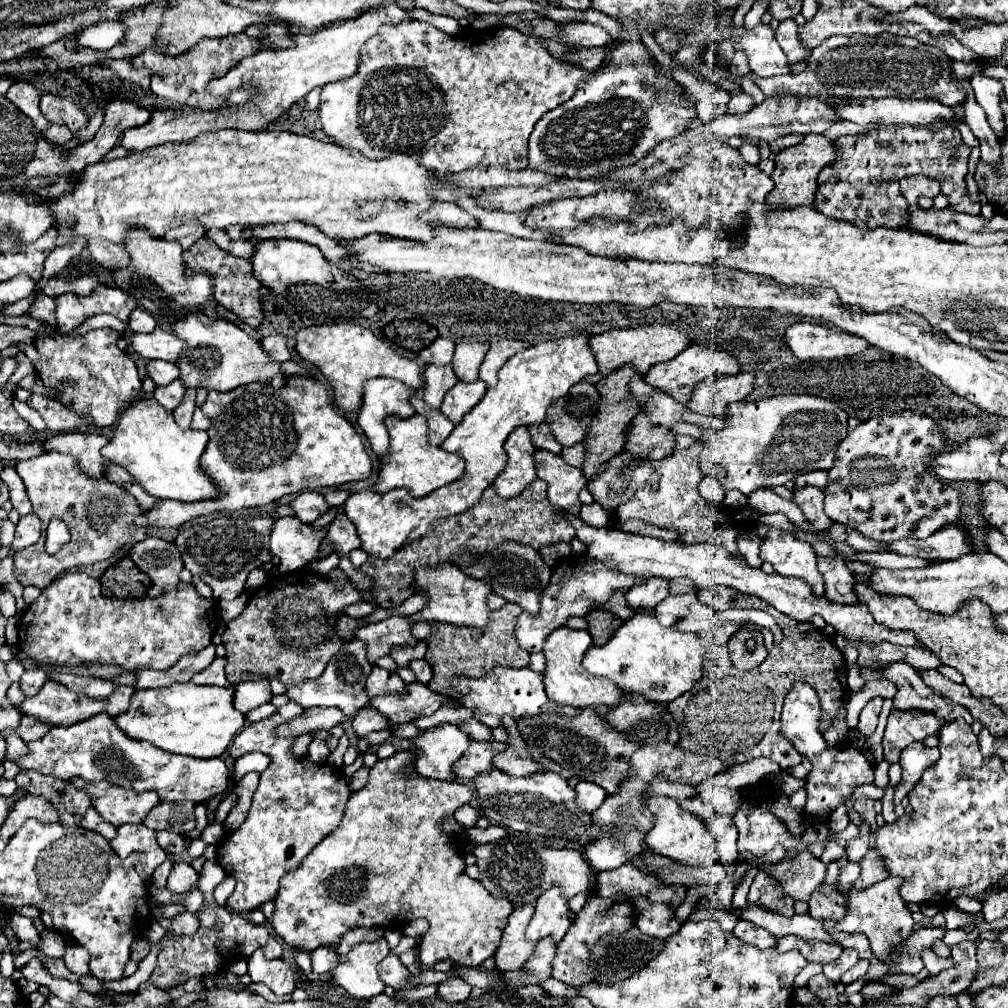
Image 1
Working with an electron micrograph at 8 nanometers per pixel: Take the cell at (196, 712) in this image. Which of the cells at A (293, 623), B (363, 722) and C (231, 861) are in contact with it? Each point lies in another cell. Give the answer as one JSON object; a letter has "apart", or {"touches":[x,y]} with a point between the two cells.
{"A":{"touches":[211,684]},"B":"apart","C":{"touches":[234,737]}}

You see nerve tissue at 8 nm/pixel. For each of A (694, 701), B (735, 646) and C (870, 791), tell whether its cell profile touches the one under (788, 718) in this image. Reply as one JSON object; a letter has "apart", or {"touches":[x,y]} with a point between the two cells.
{"A":{"touches":[781,713]},"B":"apart","C":{"touches":[861,785]}}

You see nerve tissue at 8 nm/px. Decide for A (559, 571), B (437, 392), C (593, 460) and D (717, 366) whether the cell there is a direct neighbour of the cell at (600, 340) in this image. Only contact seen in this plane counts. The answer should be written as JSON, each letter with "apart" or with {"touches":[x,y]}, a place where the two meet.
{"A":"apart","B":"apart","C":{"touches":[617,369]},"D":{"touches":[665,361]}}

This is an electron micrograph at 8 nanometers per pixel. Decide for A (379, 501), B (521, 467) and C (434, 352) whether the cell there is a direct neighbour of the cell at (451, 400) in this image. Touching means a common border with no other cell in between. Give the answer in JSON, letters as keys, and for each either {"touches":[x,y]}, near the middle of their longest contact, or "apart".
{"A":{"touches":[473,407]},"B":"apart","C":"apart"}

